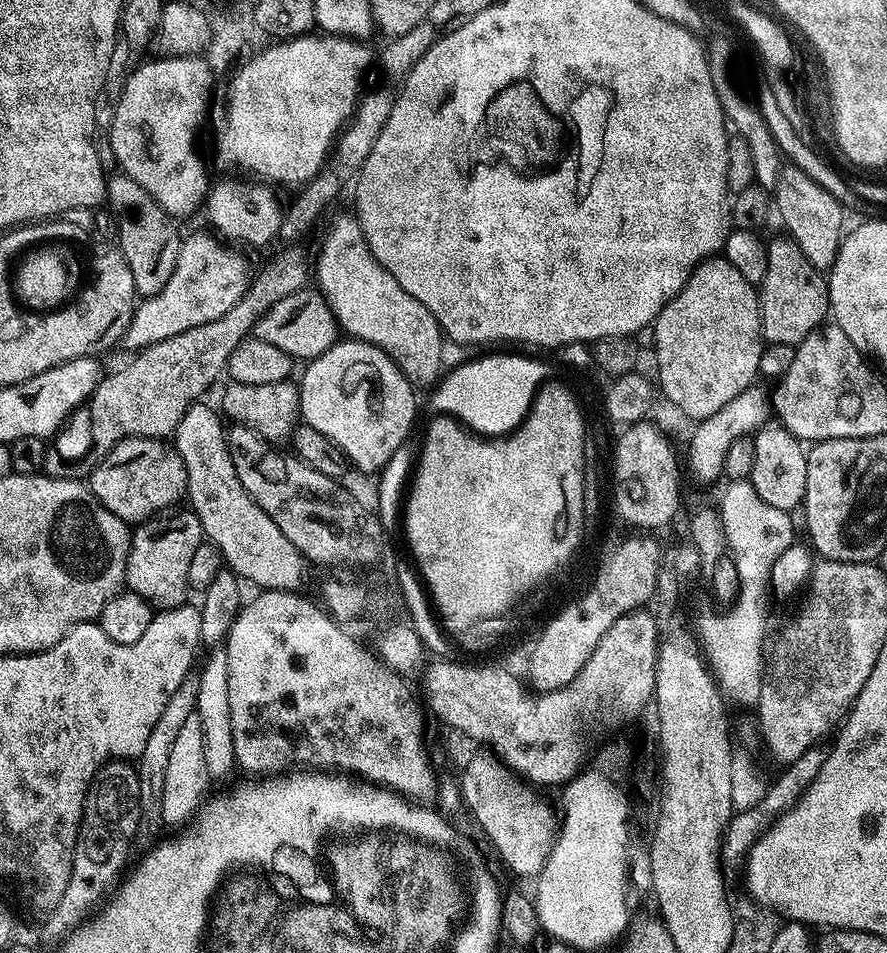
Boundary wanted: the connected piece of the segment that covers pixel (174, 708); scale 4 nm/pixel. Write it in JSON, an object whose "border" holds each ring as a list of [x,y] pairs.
{"border":[[[197,679],[184,680],[182,686],[171,695],[170,702],[166,704],[154,729],[150,732],[149,741],[146,742],[142,754],[136,758],[136,769],[139,774],[139,822],[135,832],[133,845],[142,852],[151,851],[159,841],[158,837],[165,829],[164,815],[162,814],[162,793],[165,789],[167,763],[171,747],[174,746],[178,733],[182,730],[186,719],[195,715],[197,706]]]}

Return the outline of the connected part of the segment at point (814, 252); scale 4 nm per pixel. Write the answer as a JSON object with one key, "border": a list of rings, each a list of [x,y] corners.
{"border":[[[788,166],[780,176],[779,186],[774,190],[774,208],[777,213],[780,211],[780,220],[788,231],[785,233],[796,243],[798,250],[806,254],[808,261],[815,268],[831,269],[846,235],[845,205],[822,190],[822,186],[818,186],[818,182],[811,180],[801,168]]]}

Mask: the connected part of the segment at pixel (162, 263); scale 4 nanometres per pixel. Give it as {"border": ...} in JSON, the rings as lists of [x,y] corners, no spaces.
{"border":[[[123,174],[109,175],[106,180],[106,204],[112,207],[114,228],[120,235],[118,251],[126,258],[130,266],[130,274],[134,274],[134,286],[141,297],[147,298],[158,294],[166,282],[170,282],[170,274],[174,274],[174,266],[178,262],[182,235],[176,229],[177,221],[158,206],[158,202],[138,182],[134,182]]]}

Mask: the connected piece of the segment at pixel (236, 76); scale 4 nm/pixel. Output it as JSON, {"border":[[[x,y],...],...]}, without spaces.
{"border":[[[331,34],[293,36],[291,40],[269,44],[272,45],[254,53],[227,77],[228,113],[224,116],[224,149],[220,156],[240,168],[249,168],[269,185],[304,186],[325,171],[324,163],[330,160],[338,137],[356,115],[365,87],[364,75],[374,64],[374,52],[364,45],[367,43],[363,39]]]}

